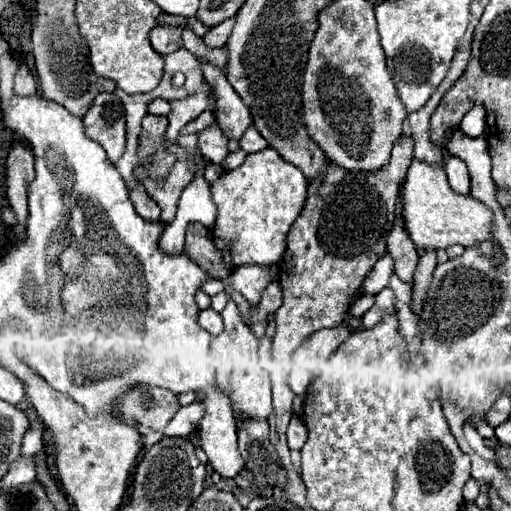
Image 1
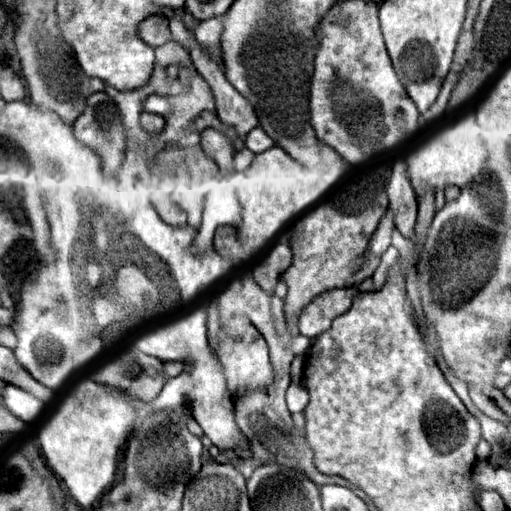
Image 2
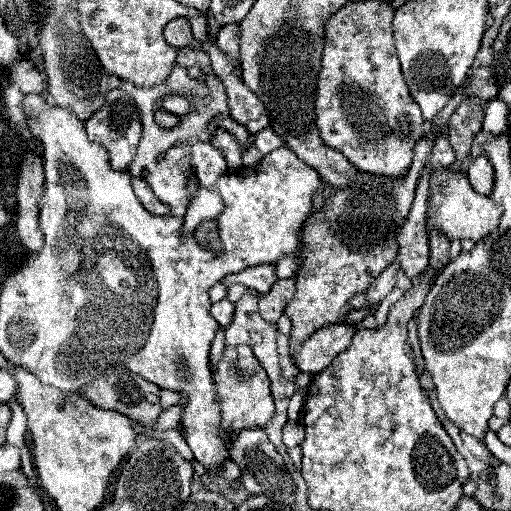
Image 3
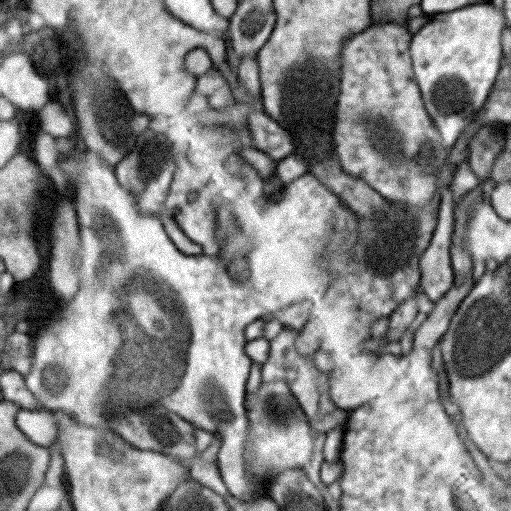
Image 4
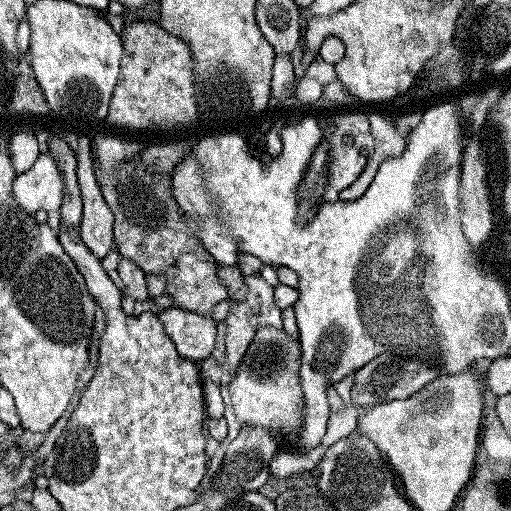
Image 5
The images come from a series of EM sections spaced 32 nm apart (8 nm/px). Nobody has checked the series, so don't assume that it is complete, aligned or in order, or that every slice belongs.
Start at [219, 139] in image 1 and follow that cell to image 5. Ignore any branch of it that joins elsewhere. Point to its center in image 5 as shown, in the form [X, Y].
[273, 145]

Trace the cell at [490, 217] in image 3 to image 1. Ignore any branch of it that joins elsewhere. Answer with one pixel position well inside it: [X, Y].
[436, 216]

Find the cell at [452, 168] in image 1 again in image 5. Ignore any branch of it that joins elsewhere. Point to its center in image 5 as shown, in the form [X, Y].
[23, 152]

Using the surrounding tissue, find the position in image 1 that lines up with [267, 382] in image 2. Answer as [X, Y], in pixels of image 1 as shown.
[270, 418]

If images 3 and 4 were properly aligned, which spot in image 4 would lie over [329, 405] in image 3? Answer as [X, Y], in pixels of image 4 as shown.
[366, 441]

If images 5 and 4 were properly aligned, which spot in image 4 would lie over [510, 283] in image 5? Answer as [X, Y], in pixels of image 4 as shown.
[33, 338]

